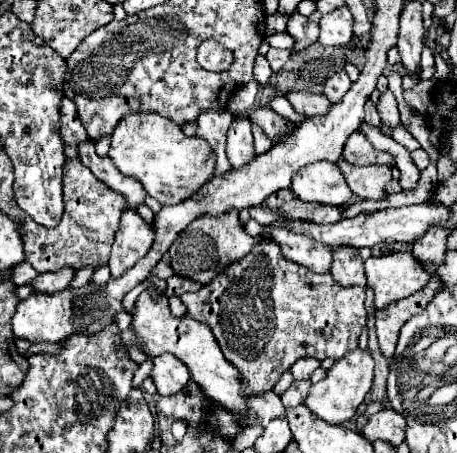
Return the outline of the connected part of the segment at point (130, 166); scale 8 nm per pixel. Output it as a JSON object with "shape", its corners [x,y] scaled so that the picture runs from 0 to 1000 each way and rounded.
{"shape":[[[284,247],[249,283],[236,344],[267,384],[306,397],[315,419],[359,450],[389,450],[416,437],[468,389],[468,336],[433,300],[407,300],[389,274],[337,247]]]}

